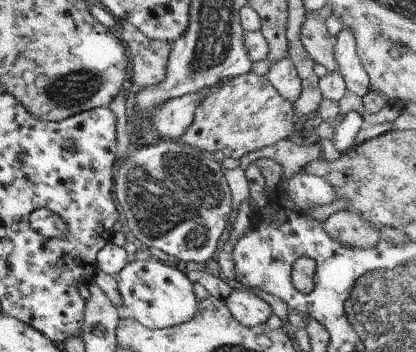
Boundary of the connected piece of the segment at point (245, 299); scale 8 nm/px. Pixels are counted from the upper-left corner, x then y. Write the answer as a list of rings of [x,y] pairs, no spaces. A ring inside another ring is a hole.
[[[234,288],[223,303],[230,316],[246,328],[265,324],[272,314],[262,299],[242,289]]]

